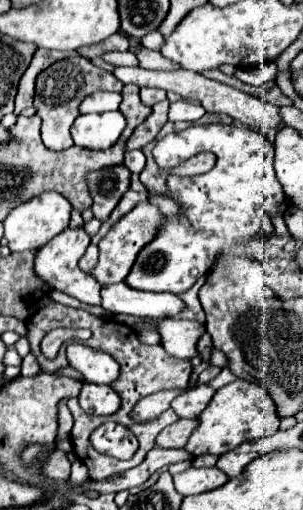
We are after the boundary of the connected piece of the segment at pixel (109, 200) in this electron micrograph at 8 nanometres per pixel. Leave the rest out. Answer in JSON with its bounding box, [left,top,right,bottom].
[87,166,129,222]

